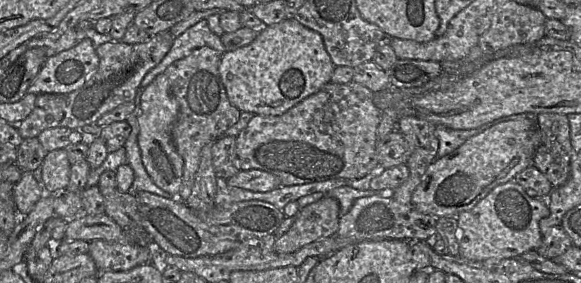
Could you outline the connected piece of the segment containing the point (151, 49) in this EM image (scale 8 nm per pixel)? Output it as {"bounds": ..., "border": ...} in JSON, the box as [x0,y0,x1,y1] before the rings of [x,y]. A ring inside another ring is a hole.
{"bounds":[18,31,174,140],"border":[[[164,31],[151,36],[144,43],[127,44],[112,40],[99,45],[96,48],[99,66],[84,85],[68,94],[37,95],[32,113],[18,124],[19,134],[25,140],[38,137],[44,130],[56,127],[81,130],[85,125],[96,123],[101,116],[120,105],[133,102],[143,78],[166,56],[174,39],[170,31]]]}

